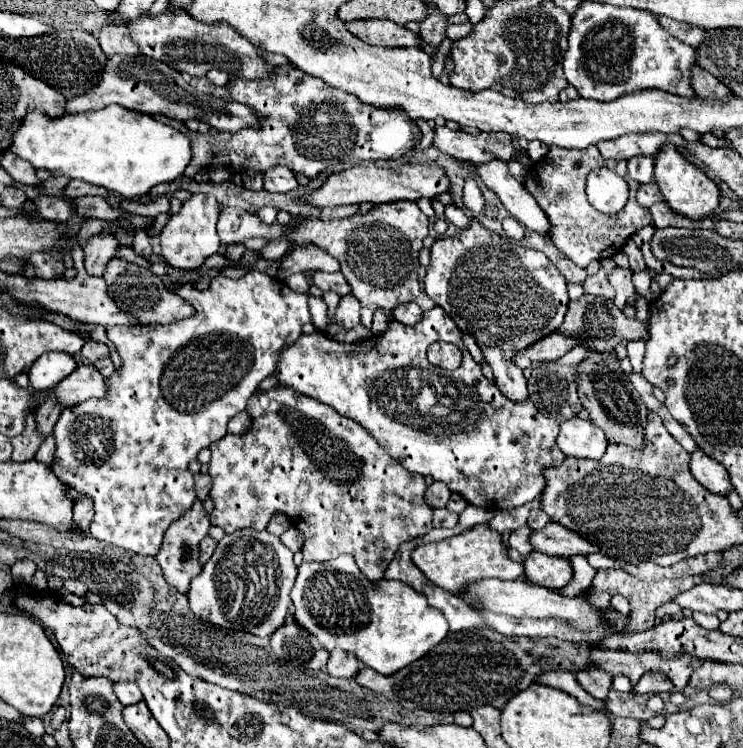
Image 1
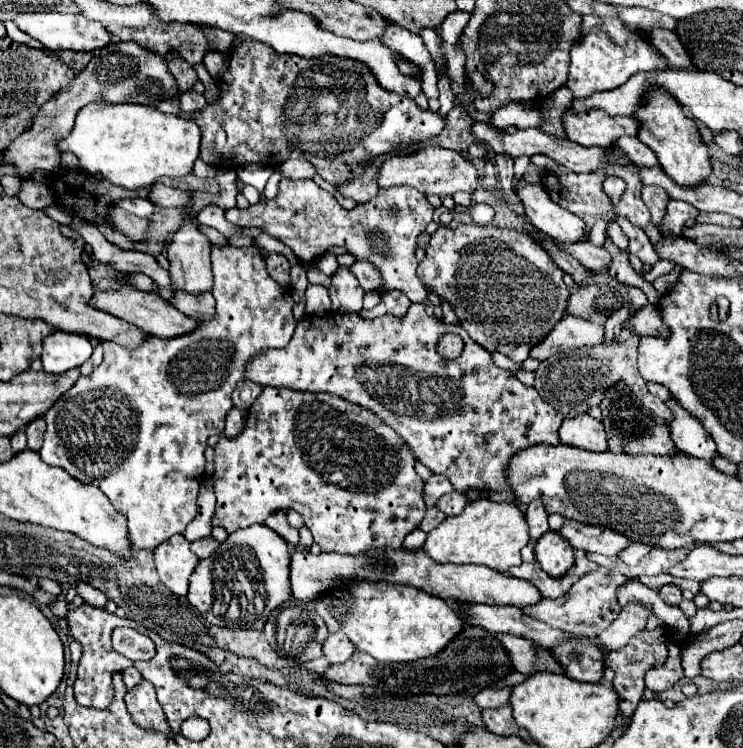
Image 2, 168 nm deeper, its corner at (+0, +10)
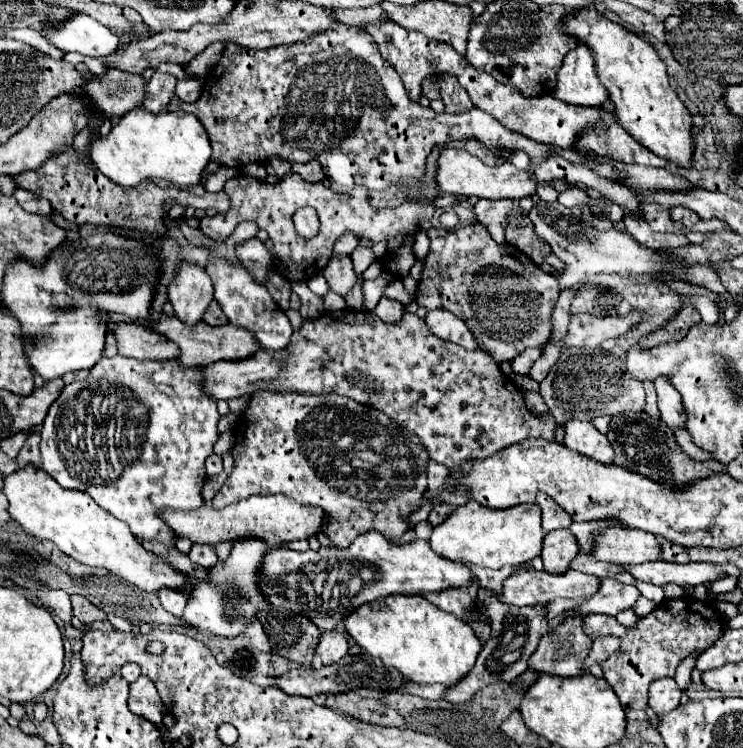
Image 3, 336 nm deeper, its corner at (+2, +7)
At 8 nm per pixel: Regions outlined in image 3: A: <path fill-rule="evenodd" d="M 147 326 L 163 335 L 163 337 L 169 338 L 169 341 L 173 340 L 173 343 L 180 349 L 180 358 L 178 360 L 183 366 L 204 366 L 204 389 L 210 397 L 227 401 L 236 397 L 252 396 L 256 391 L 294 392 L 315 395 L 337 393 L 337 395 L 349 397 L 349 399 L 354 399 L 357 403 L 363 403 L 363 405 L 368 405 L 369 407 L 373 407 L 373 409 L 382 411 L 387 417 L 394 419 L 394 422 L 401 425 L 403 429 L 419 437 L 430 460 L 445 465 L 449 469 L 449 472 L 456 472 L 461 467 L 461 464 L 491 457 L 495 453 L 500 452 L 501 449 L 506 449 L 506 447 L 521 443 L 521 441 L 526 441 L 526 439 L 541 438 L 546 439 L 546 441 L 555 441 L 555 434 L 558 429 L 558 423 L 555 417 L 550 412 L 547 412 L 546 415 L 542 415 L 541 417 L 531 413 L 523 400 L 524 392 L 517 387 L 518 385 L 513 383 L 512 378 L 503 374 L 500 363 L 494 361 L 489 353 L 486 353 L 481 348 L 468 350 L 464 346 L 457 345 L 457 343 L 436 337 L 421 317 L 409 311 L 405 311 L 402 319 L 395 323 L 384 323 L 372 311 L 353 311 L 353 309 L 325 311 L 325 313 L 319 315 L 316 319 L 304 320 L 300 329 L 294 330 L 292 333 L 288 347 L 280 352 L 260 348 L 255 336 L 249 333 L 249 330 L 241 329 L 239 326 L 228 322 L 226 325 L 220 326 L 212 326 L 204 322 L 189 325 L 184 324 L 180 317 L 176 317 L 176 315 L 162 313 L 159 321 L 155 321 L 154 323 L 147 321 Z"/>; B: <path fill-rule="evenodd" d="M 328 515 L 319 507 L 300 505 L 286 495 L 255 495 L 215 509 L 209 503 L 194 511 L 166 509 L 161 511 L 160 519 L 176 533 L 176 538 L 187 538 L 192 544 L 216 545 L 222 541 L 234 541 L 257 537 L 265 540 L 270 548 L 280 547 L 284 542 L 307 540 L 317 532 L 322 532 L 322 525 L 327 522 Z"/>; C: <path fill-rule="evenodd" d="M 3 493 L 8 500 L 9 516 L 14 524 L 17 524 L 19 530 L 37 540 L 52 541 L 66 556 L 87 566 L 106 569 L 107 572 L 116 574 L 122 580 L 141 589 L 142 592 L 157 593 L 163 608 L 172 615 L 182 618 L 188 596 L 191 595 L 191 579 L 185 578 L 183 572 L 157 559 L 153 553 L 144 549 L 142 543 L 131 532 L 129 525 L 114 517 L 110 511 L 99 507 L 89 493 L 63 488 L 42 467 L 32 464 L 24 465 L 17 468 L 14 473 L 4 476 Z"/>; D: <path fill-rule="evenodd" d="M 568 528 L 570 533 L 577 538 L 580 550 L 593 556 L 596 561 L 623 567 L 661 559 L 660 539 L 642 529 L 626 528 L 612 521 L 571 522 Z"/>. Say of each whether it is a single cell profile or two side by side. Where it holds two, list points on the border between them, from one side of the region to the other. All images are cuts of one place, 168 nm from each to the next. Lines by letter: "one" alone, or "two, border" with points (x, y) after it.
A: two, border (260, 349), (244, 359), (216, 360), (204, 366)
B: one
C: two, border (156, 592), (162, 587), (176, 588), (187, 596)
D: two, border (619, 526), (613, 524), (598, 529), (593, 534), (590, 553)

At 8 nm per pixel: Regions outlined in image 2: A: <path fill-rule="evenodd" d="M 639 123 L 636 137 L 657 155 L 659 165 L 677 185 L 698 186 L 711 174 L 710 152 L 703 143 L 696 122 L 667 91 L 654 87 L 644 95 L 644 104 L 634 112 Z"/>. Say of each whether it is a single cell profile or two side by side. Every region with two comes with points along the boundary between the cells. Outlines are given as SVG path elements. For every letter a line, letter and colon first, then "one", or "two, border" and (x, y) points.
A: one

